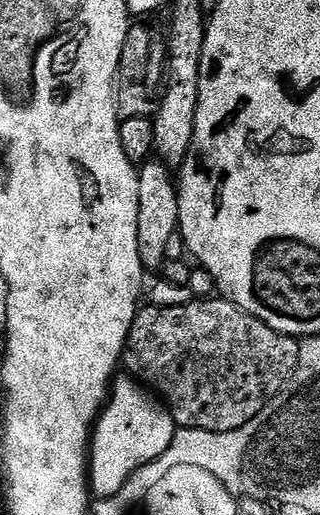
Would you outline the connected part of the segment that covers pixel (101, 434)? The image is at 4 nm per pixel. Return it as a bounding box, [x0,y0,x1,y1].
[90,376,178,499]

